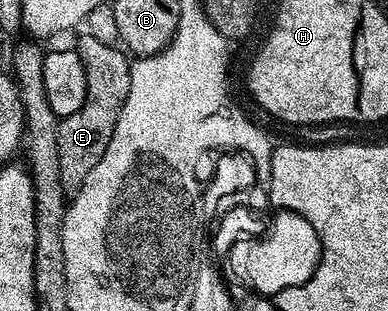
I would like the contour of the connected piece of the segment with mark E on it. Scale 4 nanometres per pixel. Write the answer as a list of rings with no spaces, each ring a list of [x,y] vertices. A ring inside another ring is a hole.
[[[85,34],[79,36],[76,51],[80,62],[84,62],[84,78],[88,82],[88,90],[84,98],[84,106],[80,106],[76,114],[68,114],[59,119],[56,134],[60,182],[66,194],[77,192],[84,178],[88,178],[88,170],[95,168],[96,162],[104,158],[104,150],[108,150],[108,142],[112,142],[112,134],[120,118],[120,110],[128,98],[130,89],[131,57],[121,47],[105,44]]]

